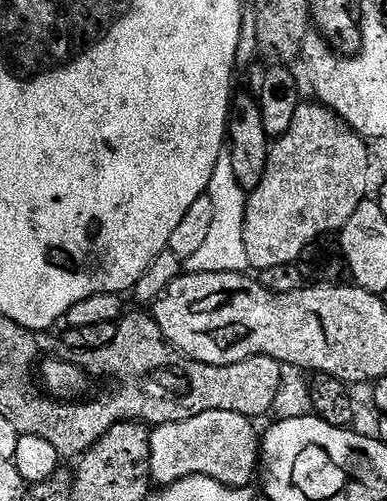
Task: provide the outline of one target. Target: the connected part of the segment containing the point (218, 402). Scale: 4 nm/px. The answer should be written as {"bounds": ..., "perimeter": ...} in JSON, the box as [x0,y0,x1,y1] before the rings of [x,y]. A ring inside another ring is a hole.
{"bounds":[190,356,283,420],"perimeter":[[[252,356],[248,360],[240,360],[236,364],[228,364],[227,366],[205,366],[198,363],[194,370],[190,371],[193,377],[194,410],[201,412],[240,412],[245,418],[251,420],[258,420],[261,414],[269,415],[273,408],[276,392],[279,391],[282,365],[283,363],[268,356]]]}

